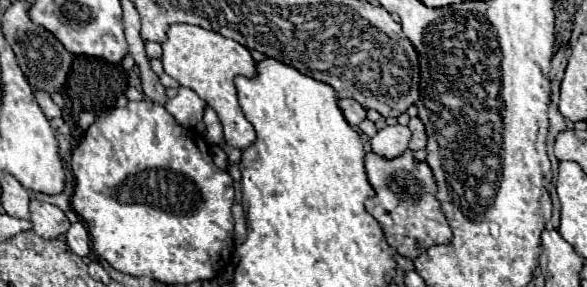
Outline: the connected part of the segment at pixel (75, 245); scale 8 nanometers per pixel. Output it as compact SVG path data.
M76 221L76 223L68 229L68 233L66 233L66 243L68 243L68 247L70 247L76 255L80 255L80 257L90 255L90 235L88 235L86 227L84 227L80 221Z

